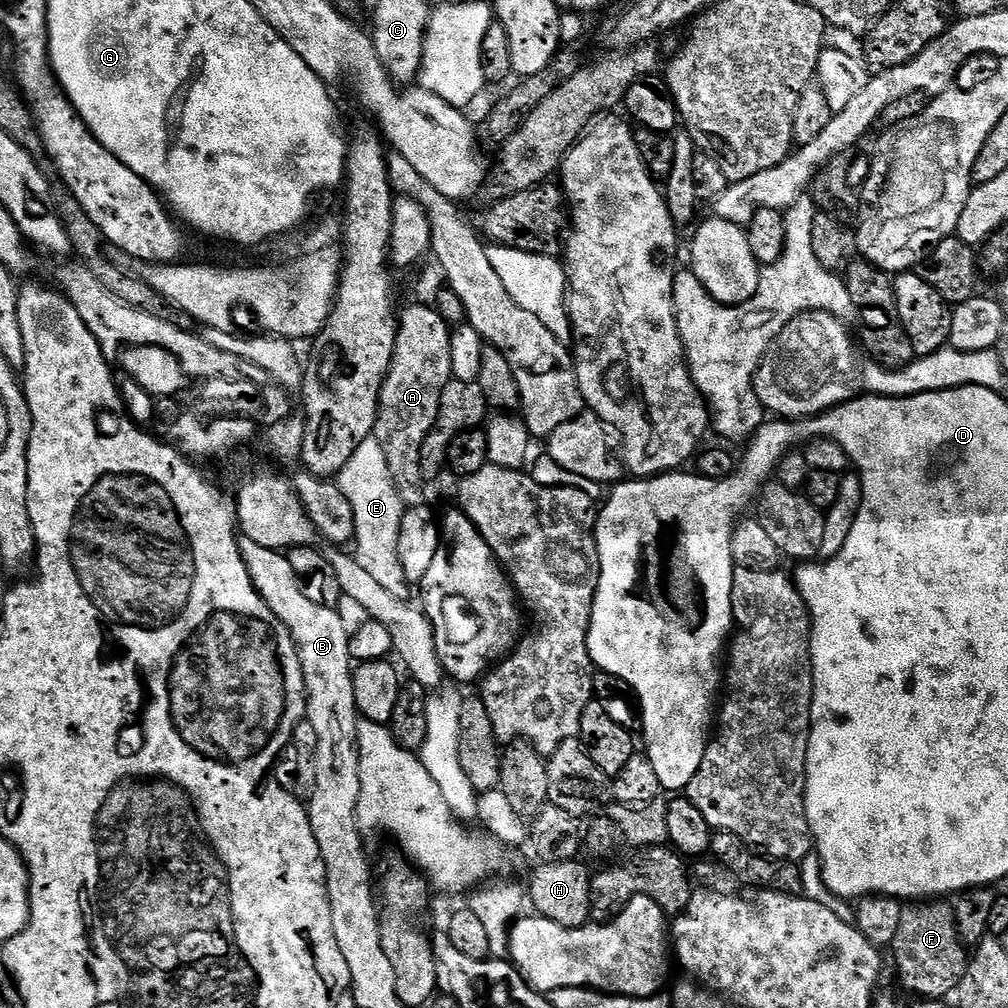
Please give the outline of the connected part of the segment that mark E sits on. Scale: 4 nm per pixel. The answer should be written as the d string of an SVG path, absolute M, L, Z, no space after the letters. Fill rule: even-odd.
M373 434L367 436L354 452L350 465L352 492L350 499L354 510L355 534L353 536L356 561L371 577L386 589L395 591L405 585L405 579L396 559L397 538L400 524L406 511L399 487L393 482L389 463L382 451L381 443Z

